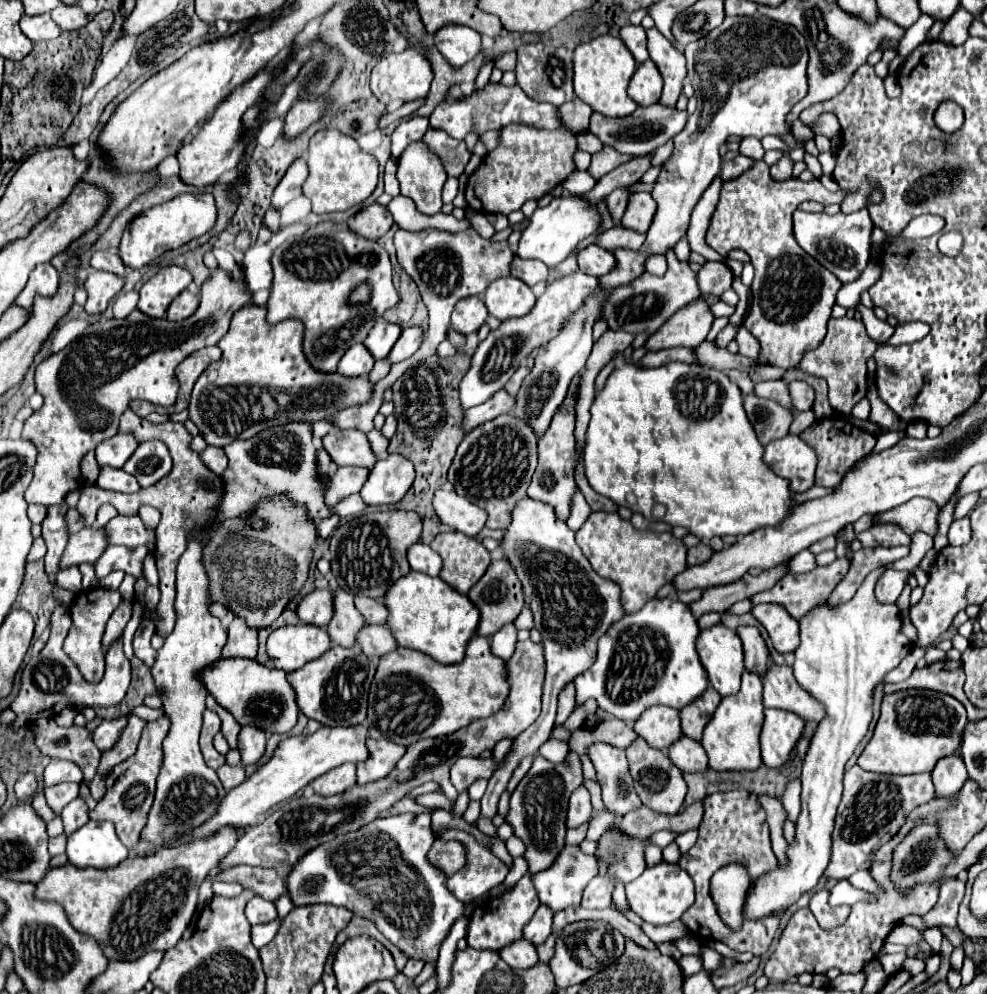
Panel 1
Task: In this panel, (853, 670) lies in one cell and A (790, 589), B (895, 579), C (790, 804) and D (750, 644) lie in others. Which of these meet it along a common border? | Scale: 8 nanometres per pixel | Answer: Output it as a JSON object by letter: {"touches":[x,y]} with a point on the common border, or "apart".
{"A":{"touches":[812,610]},"B":{"touches":[874,592]},"C":{"touches":[800,799]},"D":"apart"}

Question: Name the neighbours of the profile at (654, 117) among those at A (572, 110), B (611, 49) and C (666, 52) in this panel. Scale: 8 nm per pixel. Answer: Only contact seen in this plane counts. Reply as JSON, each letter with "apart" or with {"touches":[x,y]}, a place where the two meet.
{"A":{"touches":[589,121]},"B":{"touches":[614,118]},"C":{"touches":[666,105]}}

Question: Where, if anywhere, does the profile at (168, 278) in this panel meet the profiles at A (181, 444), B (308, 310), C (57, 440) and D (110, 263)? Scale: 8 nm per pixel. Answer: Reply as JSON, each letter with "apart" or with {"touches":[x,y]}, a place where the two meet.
{"A":"apart","B":"apart","C":{"touches":[149,315]},"D":"apart"}

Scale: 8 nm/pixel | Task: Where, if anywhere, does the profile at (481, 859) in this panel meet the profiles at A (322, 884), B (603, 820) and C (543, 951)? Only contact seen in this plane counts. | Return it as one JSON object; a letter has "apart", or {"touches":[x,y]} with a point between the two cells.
{"A":{"touches":[452,892]},"B":"apart","C":"apart"}

